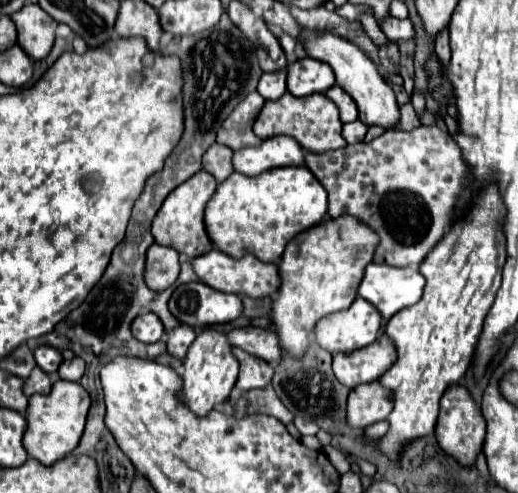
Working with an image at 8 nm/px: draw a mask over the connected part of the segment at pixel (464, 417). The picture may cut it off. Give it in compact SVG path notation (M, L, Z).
M451 385L447 393L441 397L441 413L437 417L437 427L435 427L435 437L439 447L453 457L459 465L471 467L475 465L479 453L483 451L483 439L485 439L485 421L481 415L479 405L471 399L469 391L461 385Z

